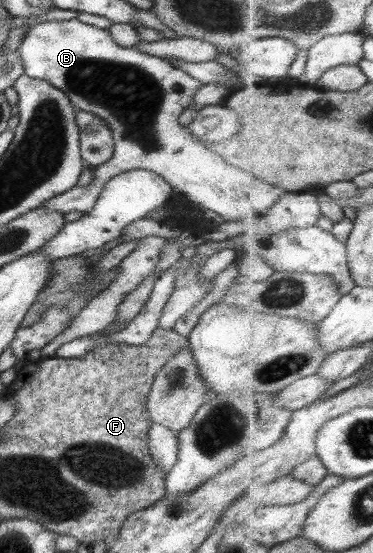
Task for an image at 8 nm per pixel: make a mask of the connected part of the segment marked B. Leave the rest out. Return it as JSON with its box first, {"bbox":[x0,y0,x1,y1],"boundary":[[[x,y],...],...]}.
{"bbox":[16,18,291,224],"boundary":[[[77,18],[60,21],[49,20],[29,26],[16,52],[22,60],[24,75],[45,80],[52,87],[60,89],[75,109],[90,112],[103,120],[108,125],[113,140],[113,153],[110,160],[93,167],[94,174],[89,185],[83,187],[76,185],[70,190],[50,198],[39,207],[62,214],[70,211],[88,213],[102,193],[101,188],[110,179],[121,172],[137,168],[157,174],[164,182],[168,183],[175,196],[182,196],[190,204],[196,204],[199,210],[219,214],[224,222],[242,219],[250,220],[254,224],[284,194],[291,193],[280,186],[268,184],[268,181],[260,176],[242,174],[238,168],[228,164],[221,156],[216,156],[212,149],[209,149],[203,141],[196,139],[184,125],[178,122],[178,115],[182,114],[188,105],[192,105],[194,93],[203,84],[182,70],[172,67],[164,59],[148,56],[144,52],[138,52],[134,47],[122,48],[115,43],[115,40],[112,40],[107,30],[84,24]]]}

